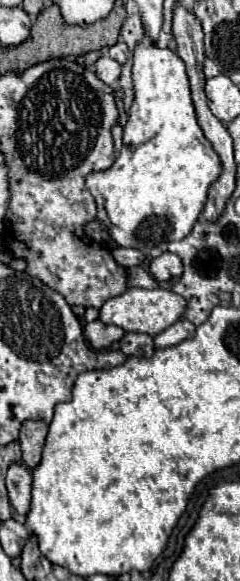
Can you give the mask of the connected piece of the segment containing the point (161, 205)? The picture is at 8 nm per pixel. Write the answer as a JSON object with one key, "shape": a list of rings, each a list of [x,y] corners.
{"shape":[[[149,39],[139,41],[133,55],[133,85],[135,101],[129,109],[123,149],[109,169],[87,175],[87,187],[97,203],[97,219],[107,229],[109,237],[119,247],[133,247],[149,253],[149,249],[161,241],[175,241],[191,233],[205,207],[209,185],[221,173],[221,161],[197,123],[185,63],[175,51],[161,49]]]}

